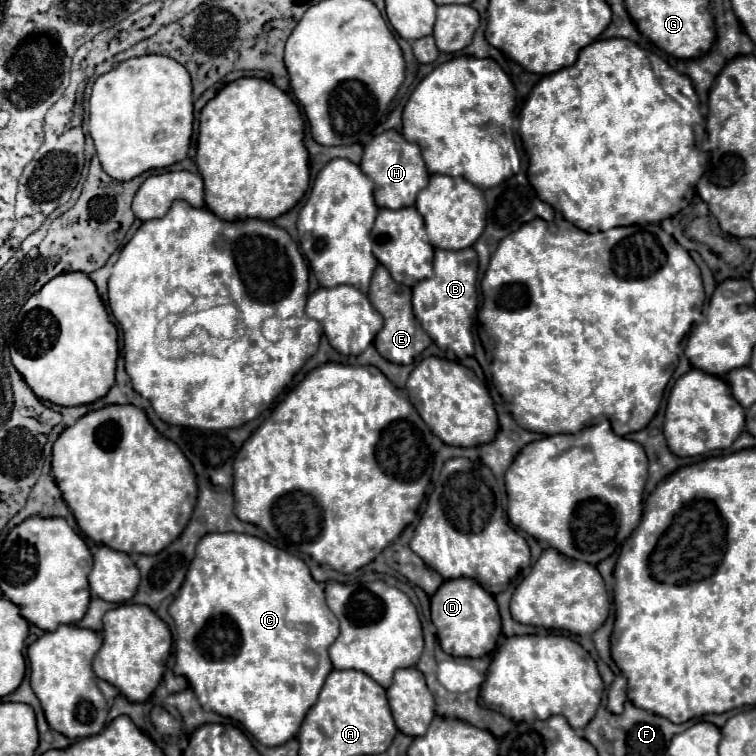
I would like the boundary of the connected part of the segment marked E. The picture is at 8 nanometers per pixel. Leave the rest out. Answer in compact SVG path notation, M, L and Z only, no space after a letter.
M377 266L373 280L371 280L371 288L369 288L369 300L371 304L377 308L377 312L383 316L383 328L381 332L375 336L375 348L377 352L395 364L411 364L415 360L415 356L419 356L429 344L431 338L429 334L421 328L421 324L417 324L417 318L413 316L413 306L411 306L411 288L405 284L395 282L385 266Z

